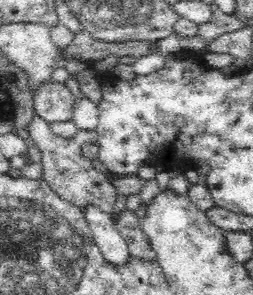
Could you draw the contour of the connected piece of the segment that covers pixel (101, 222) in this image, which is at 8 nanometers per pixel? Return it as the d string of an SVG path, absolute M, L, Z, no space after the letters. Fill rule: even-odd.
M94 205L84 210L92 238L110 265L125 265L131 257L126 239L118 232L113 215Z

